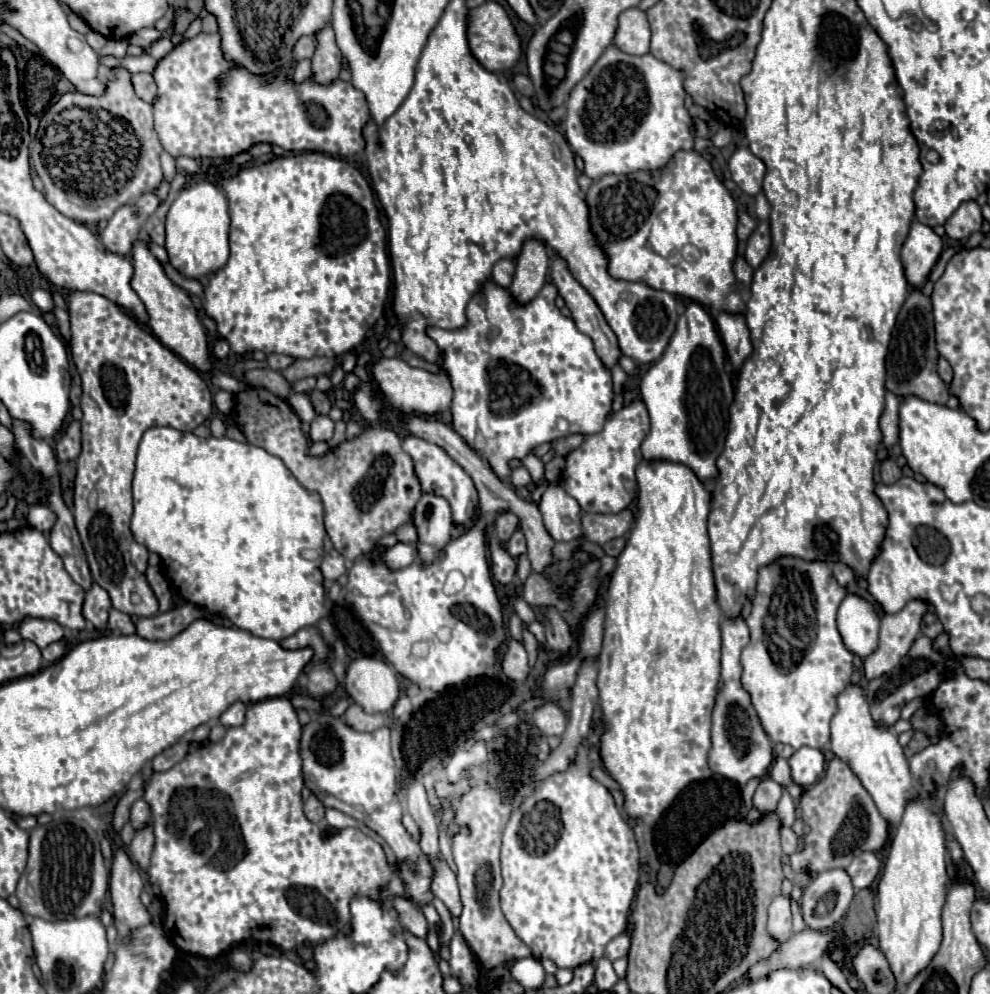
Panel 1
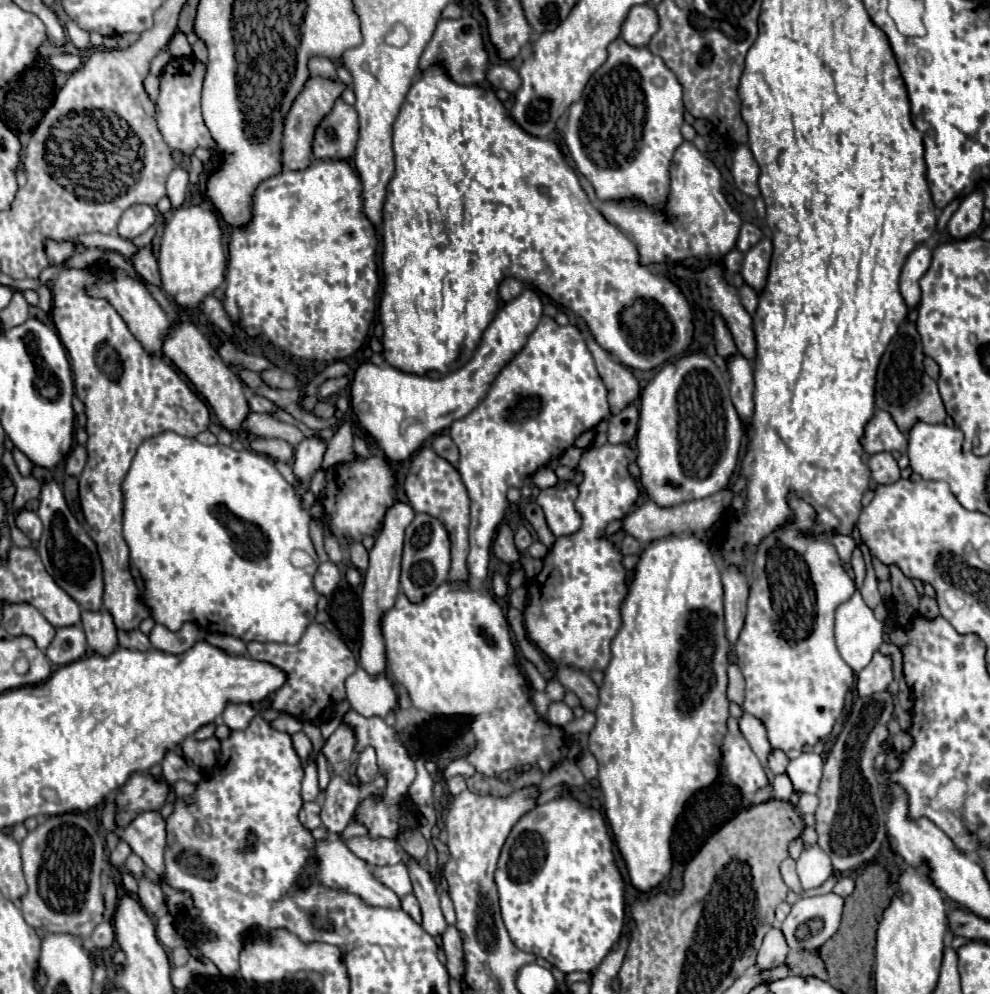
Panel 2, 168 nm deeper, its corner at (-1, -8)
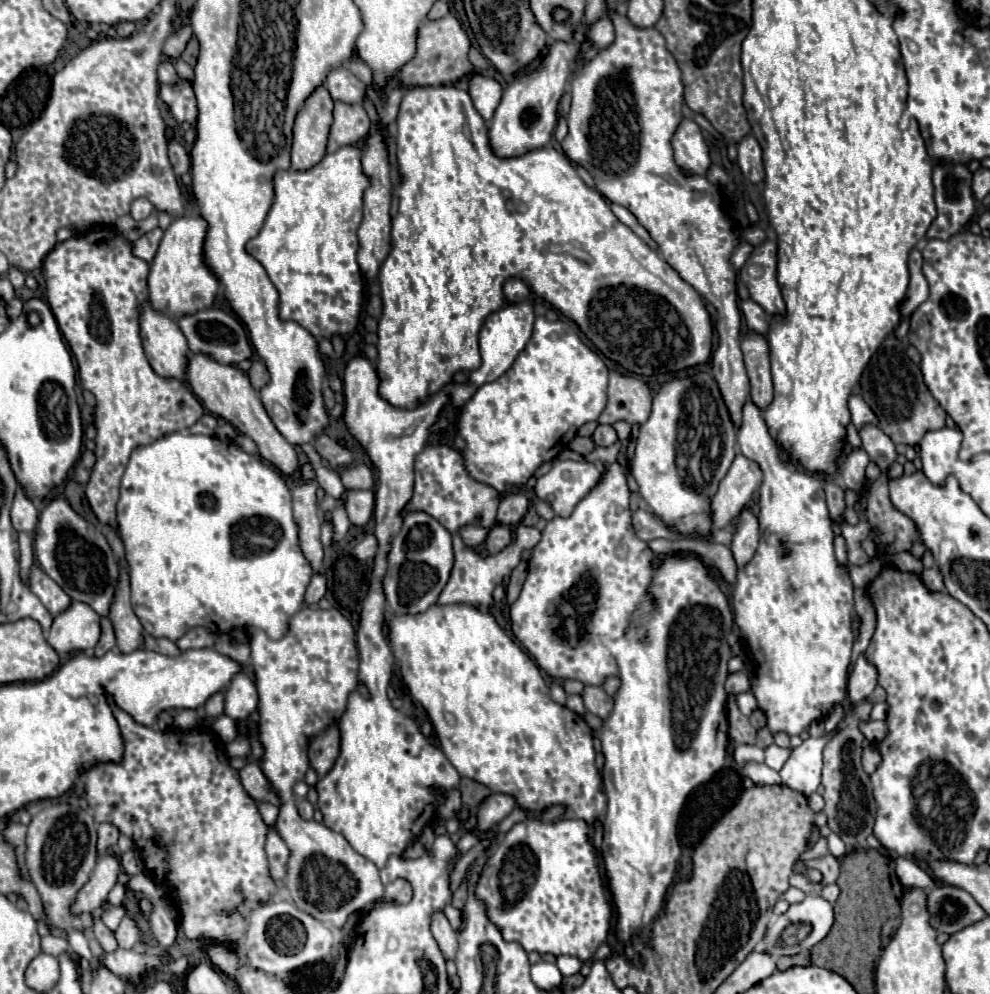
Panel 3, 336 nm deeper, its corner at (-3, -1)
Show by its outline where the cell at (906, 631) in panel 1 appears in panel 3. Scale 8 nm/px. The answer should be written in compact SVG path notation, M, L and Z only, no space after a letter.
M860 654L860 658L856 660L852 674L848 678L848 698L852 704L864 700L866 696L872 694L874 686L878 684L878 672L872 664L866 662L864 654Z

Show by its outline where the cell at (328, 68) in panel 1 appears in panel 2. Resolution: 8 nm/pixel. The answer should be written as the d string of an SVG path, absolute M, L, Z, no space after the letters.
M310 77L306 81L300 95L294 99L284 123L282 165L286 169L304 169L312 163L312 131L316 129L316 123L320 123L320 119L328 115L328 111L332 109L334 101L342 95L342 91L344 91L344 85L340 81L332 81L326 77Z

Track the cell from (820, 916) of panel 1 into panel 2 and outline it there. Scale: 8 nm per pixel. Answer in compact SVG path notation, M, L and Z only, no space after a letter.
M836 893L798 899L782 923L792 951L822 947L840 927L844 897Z

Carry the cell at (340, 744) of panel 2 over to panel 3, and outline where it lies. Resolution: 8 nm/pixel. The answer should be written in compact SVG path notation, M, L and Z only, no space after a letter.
M338 726L328 728L322 736L312 740L308 758L310 758L310 766L316 770L318 778L322 778L322 776L326 776L326 772L330 772L330 768L334 766L334 760L338 758L338 748L340 748Z

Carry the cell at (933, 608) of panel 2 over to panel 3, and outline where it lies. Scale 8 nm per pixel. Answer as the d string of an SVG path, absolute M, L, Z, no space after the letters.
M936 566L934 568L924 568L922 580L934 592L942 592L944 590L944 578L942 578L942 574L940 574L940 570Z

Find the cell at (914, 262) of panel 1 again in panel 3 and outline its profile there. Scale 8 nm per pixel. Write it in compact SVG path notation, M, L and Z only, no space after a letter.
M916 248L910 252L908 268L910 268L910 284L906 298L900 302L902 316L910 316L914 308L918 308L918 304L922 304L922 300L926 300L928 296L928 284L926 278L922 276L922 254Z

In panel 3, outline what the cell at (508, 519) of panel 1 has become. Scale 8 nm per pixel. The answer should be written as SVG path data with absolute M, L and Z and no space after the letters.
M494 524L486 536L486 548L490 554L498 554L510 542L512 542L512 532L508 526L502 526L502 524Z

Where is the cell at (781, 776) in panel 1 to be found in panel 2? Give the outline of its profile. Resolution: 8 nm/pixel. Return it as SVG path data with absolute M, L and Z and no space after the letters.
M772 751L768 755L768 767L774 775L782 775L786 773L786 767L788 767L788 757L784 751Z

